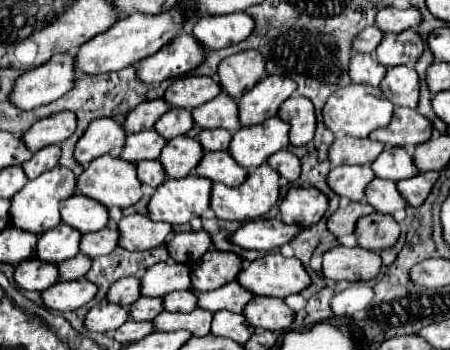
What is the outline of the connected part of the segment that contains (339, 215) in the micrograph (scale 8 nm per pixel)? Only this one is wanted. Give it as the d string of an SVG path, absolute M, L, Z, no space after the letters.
M350 202L344 208L338 208L330 218L328 218L328 230L340 238L344 234L352 234L354 232L354 222L362 216L362 214L370 214L374 212L372 206L368 206L366 202Z

